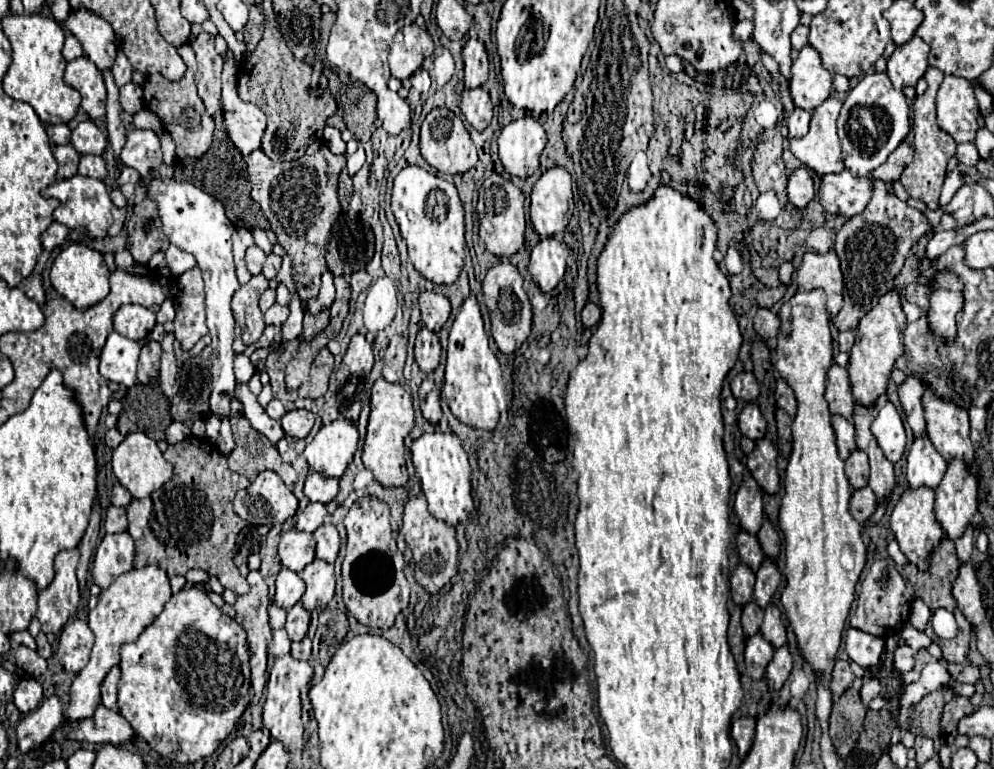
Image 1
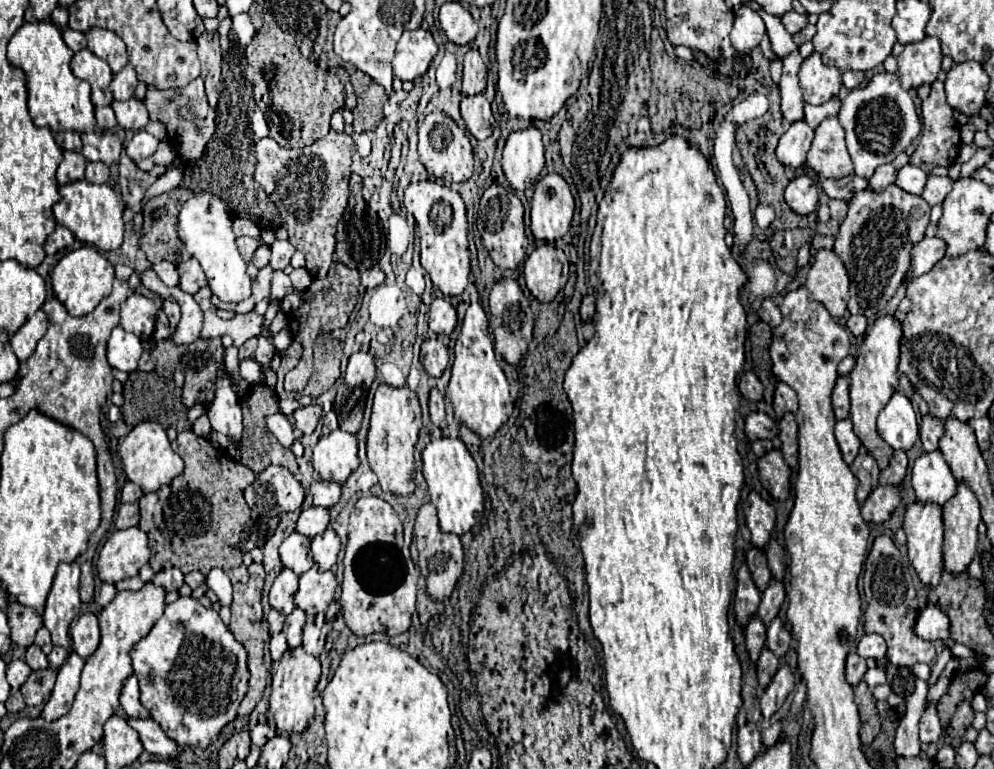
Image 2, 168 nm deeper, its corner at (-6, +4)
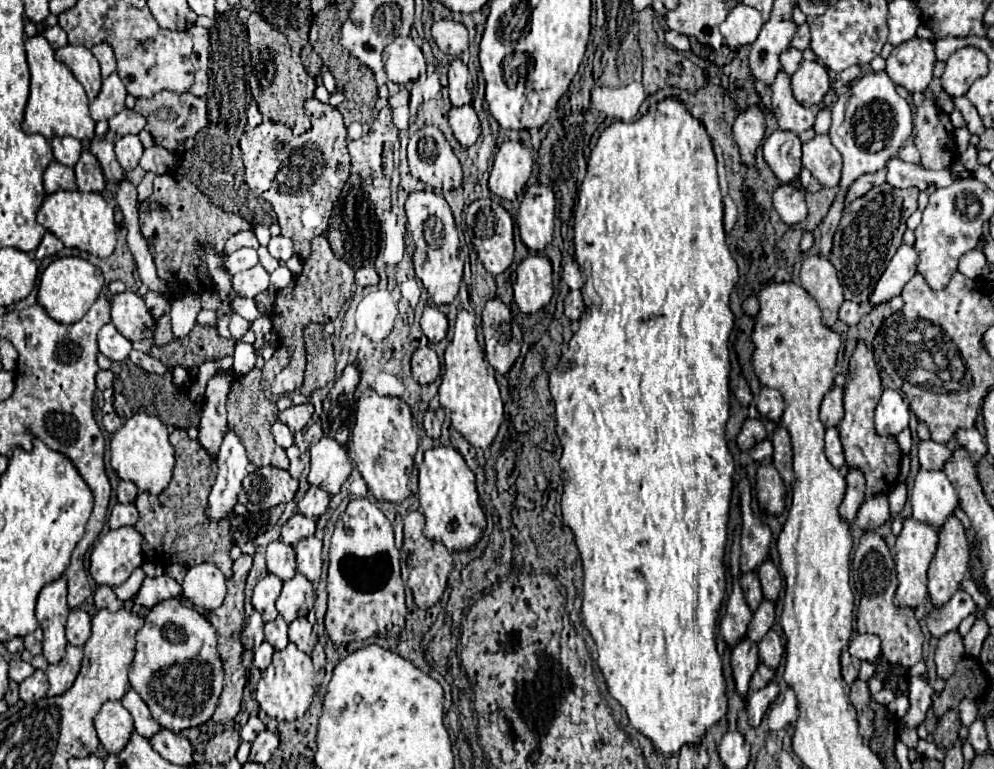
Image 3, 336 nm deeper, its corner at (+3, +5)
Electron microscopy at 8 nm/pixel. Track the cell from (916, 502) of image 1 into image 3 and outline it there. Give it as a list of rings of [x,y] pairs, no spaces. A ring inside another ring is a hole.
[[[906,518],[904,520],[904,528],[898,534],[896,540],[896,572],[898,572],[898,590],[894,596],[894,602],[898,606],[910,606],[916,608],[924,602],[924,598],[928,596],[926,590],[926,572],[928,572],[928,564],[936,552],[936,544],[938,544],[938,530],[926,522],[914,520],[914,518]]]

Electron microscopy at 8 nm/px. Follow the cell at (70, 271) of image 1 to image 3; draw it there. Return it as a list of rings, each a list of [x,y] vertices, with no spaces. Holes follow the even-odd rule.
[[[66,256],[66,258],[54,260],[44,270],[40,278],[40,288],[38,288],[38,304],[44,306],[50,318],[62,324],[72,324],[72,322],[78,322],[90,310],[90,306],[96,302],[102,288],[104,288],[104,276],[94,264],[90,264],[80,256]]]

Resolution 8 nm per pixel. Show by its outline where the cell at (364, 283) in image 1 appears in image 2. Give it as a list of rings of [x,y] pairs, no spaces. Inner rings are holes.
[[[374,265],[370,269],[360,271],[360,279],[362,286],[366,289],[373,289],[384,281],[385,274],[378,265]]]

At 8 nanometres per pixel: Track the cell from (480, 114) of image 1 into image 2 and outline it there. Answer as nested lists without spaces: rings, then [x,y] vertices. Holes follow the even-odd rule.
[[[483,93],[461,99],[461,117],[465,121],[467,131],[475,139],[481,141],[481,139],[487,139],[491,135],[491,125],[495,119],[491,113],[491,105]]]

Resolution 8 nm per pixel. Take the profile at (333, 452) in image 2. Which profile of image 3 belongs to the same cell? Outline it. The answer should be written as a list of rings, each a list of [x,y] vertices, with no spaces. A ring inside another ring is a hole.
[[[328,436],[310,448],[310,460],[308,482],[320,486],[328,494],[336,494],[352,472],[346,448]]]

